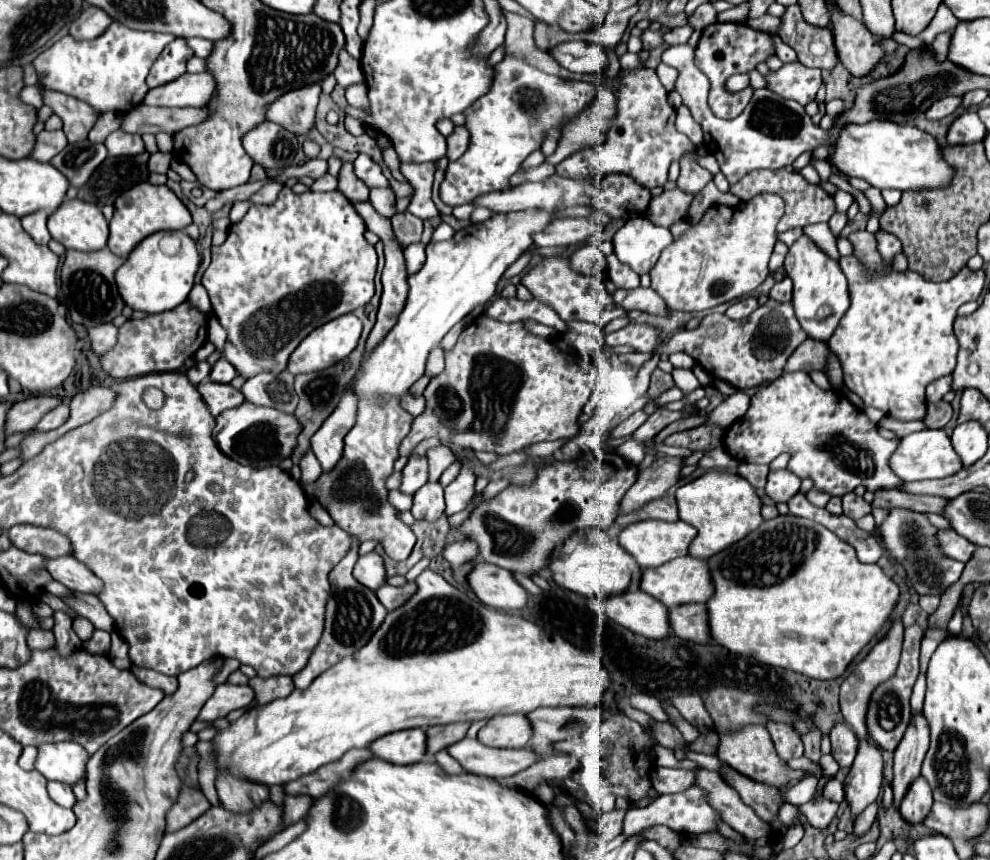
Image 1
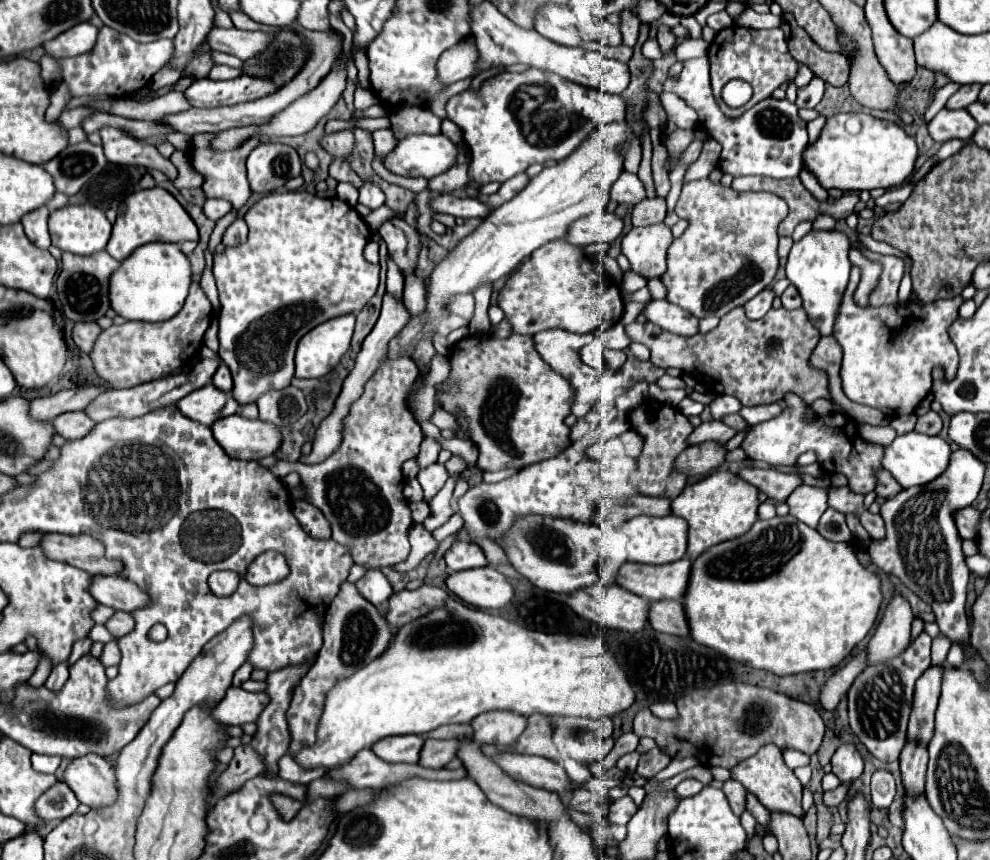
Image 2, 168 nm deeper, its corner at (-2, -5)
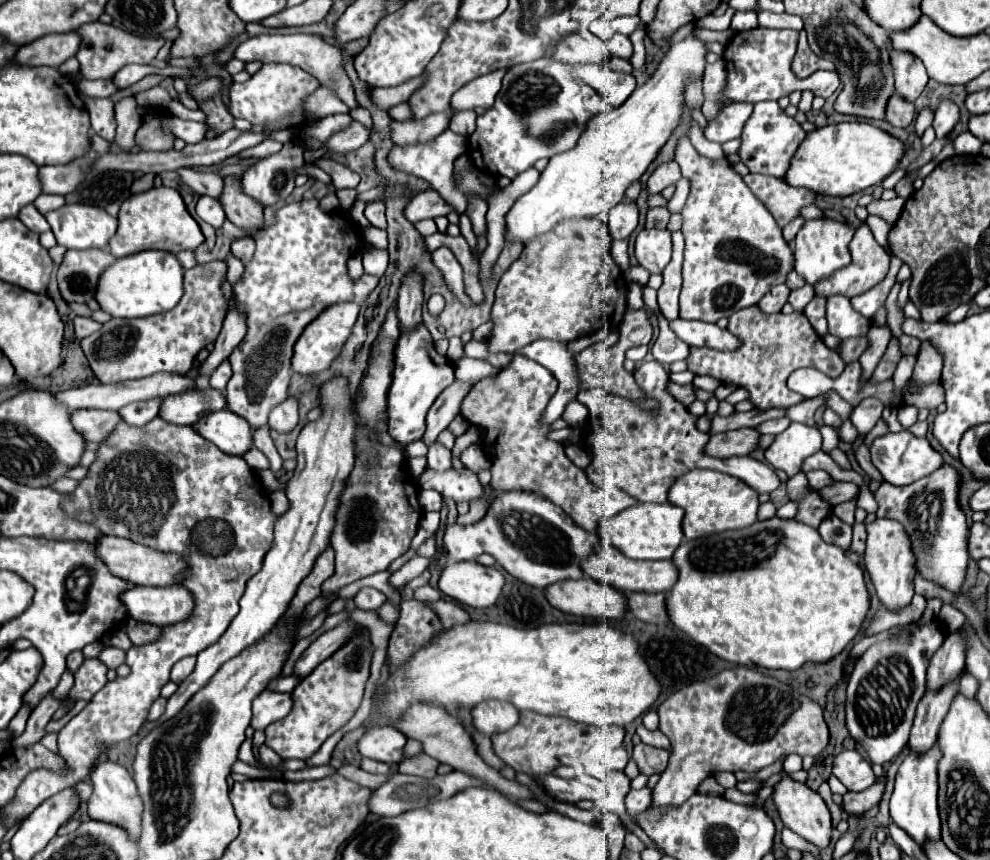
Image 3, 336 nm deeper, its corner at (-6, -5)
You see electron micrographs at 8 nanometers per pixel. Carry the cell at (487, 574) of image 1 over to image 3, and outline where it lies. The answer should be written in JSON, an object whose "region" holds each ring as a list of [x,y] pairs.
{"region":[[[455,562],[443,568],[443,574],[439,578],[439,590],[447,596],[451,596],[453,600],[467,604],[471,608],[489,608],[497,602],[497,598],[501,596],[505,578],[497,568],[487,568],[479,562]]]}

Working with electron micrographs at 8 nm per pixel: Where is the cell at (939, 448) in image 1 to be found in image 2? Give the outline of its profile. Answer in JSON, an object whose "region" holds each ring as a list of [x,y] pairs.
{"region":[[[909,432],[909,434],[897,436],[889,446],[885,446],[881,466],[885,470],[889,470],[891,476],[903,488],[911,488],[911,486],[919,486],[919,484],[927,484],[927,482],[935,480],[935,476],[939,476],[939,472],[943,472],[943,468],[947,468],[949,454],[951,454],[951,448],[943,438]]]}

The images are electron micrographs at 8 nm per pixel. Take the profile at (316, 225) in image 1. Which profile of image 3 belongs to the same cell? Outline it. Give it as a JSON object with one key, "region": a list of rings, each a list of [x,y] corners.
{"region":[[[299,200],[281,206],[275,212],[275,222],[271,226],[263,226],[255,232],[257,250],[241,278],[233,284],[233,300],[245,318],[247,334],[245,340],[233,350],[229,362],[233,366],[233,376],[227,384],[227,406],[231,412],[243,416],[251,428],[259,428],[267,424],[271,406],[283,402],[289,394],[289,378],[291,378],[291,356],[293,346],[299,340],[301,332],[329,306],[341,302],[357,302],[361,304],[379,284],[377,276],[363,274],[361,278],[351,278],[347,272],[347,260],[363,248],[361,228],[345,216],[345,212],[325,212],[319,208],[319,200]]]}

